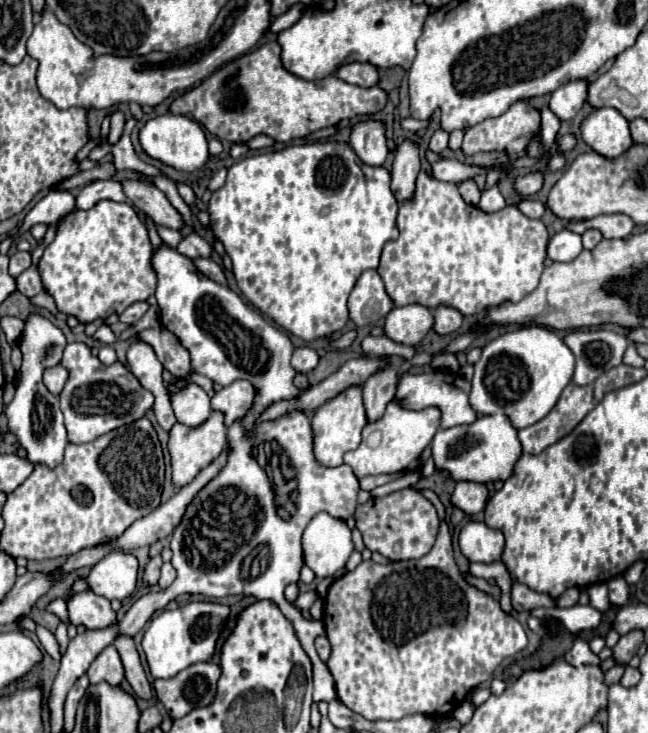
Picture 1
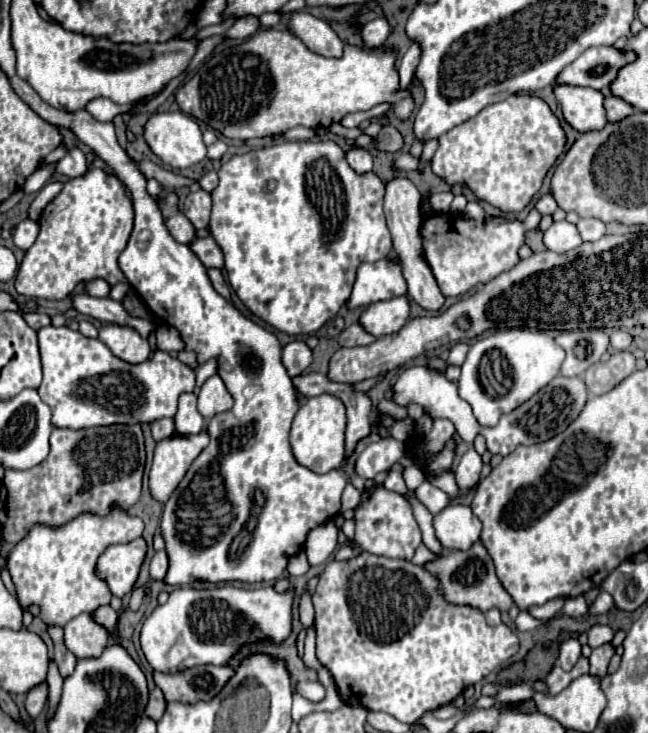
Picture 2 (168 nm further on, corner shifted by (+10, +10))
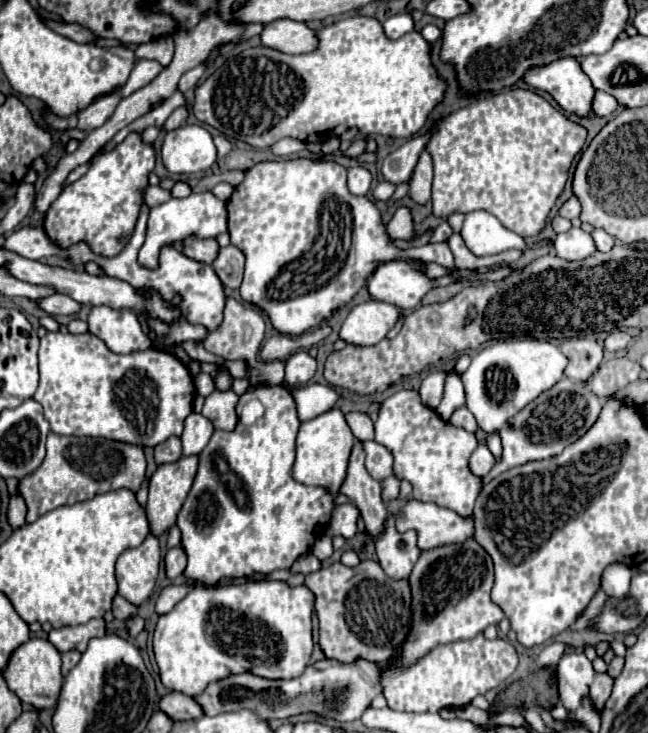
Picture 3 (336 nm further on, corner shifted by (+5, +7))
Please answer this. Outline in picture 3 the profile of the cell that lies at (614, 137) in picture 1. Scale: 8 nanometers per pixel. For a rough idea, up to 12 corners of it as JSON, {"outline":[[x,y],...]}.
{"outline":[[565,57],[525,81],[565,111],[593,115],[595,87],[579,61]]}

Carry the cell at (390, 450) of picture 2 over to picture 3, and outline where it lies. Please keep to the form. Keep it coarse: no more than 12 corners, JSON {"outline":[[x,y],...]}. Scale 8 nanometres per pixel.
{"outline":[[365,441],[365,467],[383,481],[393,475],[393,453]]}

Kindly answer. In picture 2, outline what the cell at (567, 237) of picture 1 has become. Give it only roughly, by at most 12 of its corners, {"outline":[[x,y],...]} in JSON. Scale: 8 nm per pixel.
{"outline":[[554,222],[544,232],[548,250],[564,254],[582,244],[574,224]]}

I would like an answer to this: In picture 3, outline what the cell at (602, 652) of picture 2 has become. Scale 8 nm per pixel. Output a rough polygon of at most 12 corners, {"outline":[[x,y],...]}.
{"outline":[[597,673],[589,697],[601,711],[613,679],[609,673]]}

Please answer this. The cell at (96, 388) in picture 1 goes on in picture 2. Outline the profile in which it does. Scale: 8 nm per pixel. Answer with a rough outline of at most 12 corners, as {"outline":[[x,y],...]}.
{"outline":[[42,328],[38,394],[56,428],[174,418],[194,370]]}

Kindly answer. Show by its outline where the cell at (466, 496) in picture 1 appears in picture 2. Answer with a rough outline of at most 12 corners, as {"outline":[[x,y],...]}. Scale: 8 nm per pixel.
{"outline":[[470,448],[458,462],[454,476],[460,488],[480,480],[482,458]]}

